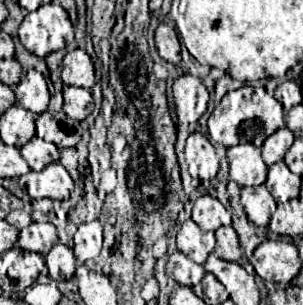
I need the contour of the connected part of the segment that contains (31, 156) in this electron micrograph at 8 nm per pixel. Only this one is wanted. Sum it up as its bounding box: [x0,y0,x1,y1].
[20,136,58,170]

